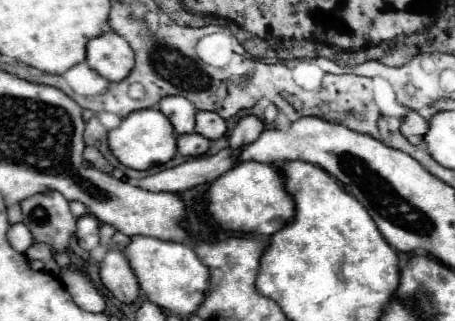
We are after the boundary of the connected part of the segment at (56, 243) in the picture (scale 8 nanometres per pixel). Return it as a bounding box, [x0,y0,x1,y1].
[22,190,76,252]

